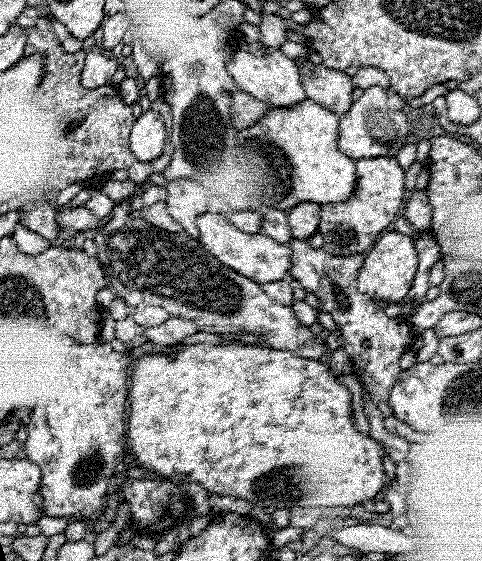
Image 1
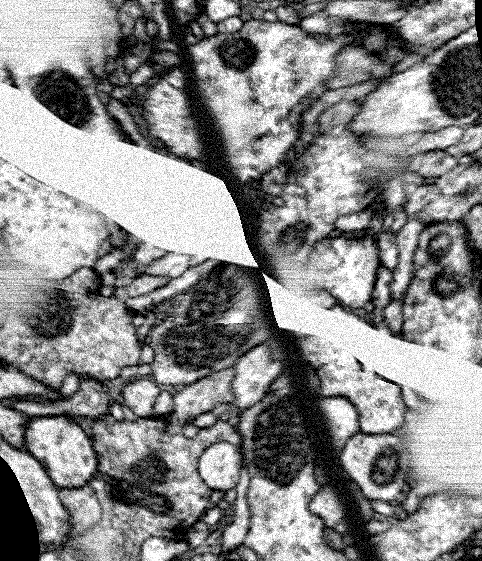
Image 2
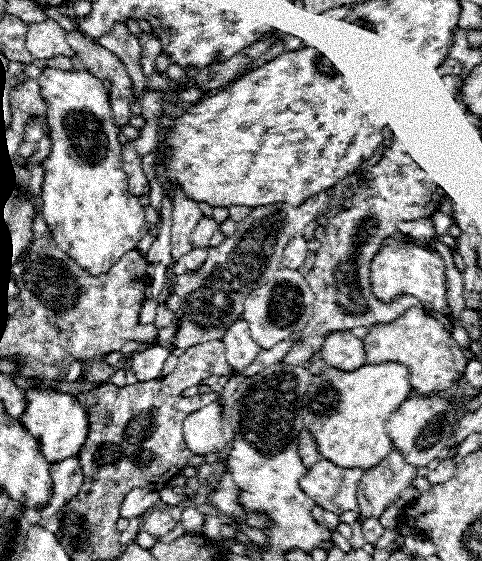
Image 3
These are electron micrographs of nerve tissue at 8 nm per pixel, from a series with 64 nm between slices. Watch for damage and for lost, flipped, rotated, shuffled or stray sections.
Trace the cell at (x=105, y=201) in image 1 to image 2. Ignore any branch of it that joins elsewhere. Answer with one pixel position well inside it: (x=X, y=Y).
(x=162, y=408)

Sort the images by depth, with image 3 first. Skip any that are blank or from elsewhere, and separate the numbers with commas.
3, 2, 1

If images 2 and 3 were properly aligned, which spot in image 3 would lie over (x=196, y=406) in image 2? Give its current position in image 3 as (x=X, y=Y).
(x=194, y=369)

